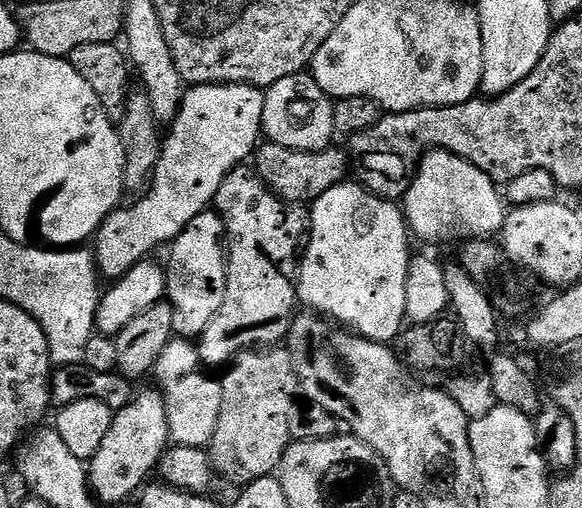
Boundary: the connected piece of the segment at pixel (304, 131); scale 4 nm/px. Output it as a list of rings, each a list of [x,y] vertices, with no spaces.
[[[304,71],[297,75],[289,75],[277,83],[266,86],[263,94],[262,136],[270,144],[289,147],[297,151],[321,151],[336,140],[337,134],[333,123],[335,110],[332,98],[315,82],[310,72]]]

